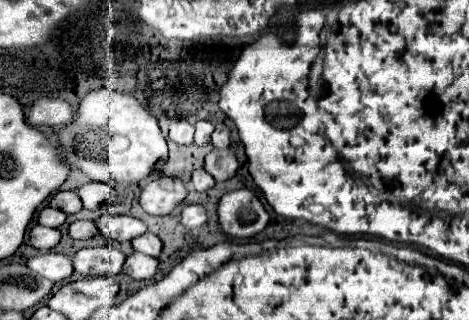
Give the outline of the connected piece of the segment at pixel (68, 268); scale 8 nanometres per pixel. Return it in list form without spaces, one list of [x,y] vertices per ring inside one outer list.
[[[47,252],[35,258],[29,258],[27,266],[39,276],[49,278],[51,282],[67,280],[73,274],[73,260],[65,254],[55,254],[55,252]]]

